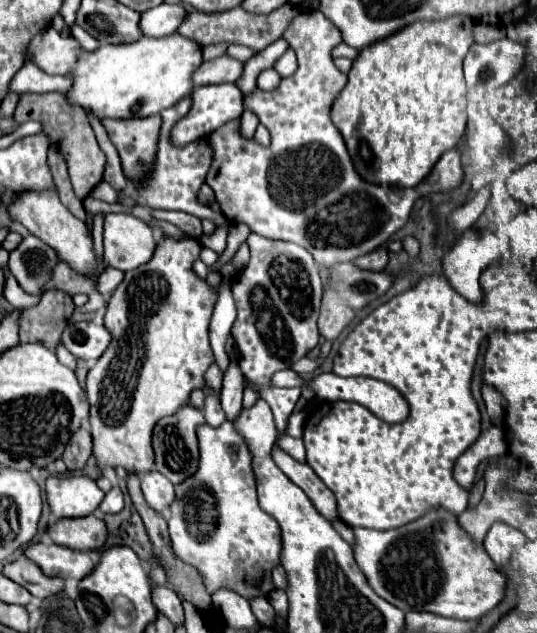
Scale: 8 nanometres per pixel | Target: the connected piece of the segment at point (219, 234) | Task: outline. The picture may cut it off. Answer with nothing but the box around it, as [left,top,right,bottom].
[200,223,230,255]

